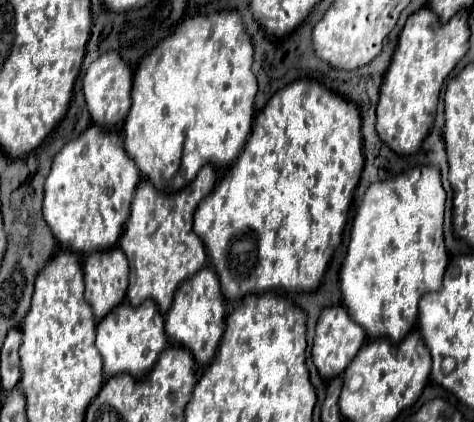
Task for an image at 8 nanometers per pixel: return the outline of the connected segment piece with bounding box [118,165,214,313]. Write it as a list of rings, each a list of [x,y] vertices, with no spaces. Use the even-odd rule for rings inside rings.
[[[204,165],[196,179],[182,191],[174,195],[164,195],[156,191],[150,183],[144,185],[144,181],[138,185],[130,217],[126,221],[124,233],[118,241],[120,249],[126,253],[128,261],[134,265],[130,273],[130,285],[128,285],[128,301],[130,305],[140,305],[140,301],[156,301],[160,313],[168,311],[168,305],[172,305],[172,297],[176,289],[180,287],[180,281],[186,281],[206,263],[206,249],[200,237],[192,235],[192,217],[196,211],[196,205],[212,191],[214,187],[214,167]]]

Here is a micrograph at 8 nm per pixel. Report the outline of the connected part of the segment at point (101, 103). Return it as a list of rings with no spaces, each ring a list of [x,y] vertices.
[[[108,51],[100,55],[88,67],[82,81],[82,91],[84,91],[84,99],[92,115],[92,121],[104,127],[114,127],[116,123],[120,123],[130,109],[130,89],[132,89],[132,69],[124,63],[124,59],[116,51]]]

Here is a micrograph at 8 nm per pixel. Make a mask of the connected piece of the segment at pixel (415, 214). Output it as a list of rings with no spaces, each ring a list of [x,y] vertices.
[[[434,165],[412,167],[394,179],[374,183],[366,189],[352,221],[350,245],[340,269],[340,289],[346,309],[352,313],[354,321],[364,325],[368,337],[400,341],[400,337],[414,327],[420,297],[440,289],[440,279],[448,265],[444,245],[444,201],[446,191],[440,183],[440,171]]]

